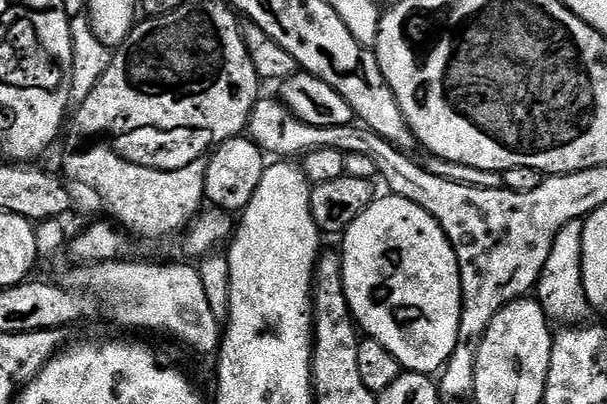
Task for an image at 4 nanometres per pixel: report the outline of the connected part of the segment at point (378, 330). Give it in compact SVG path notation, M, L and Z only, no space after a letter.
M383 194L342 233L341 240L345 298L356 325L370 339L381 342L381 346L397 358L400 369L438 373L453 354L453 346L457 346L457 330L463 309L459 263L441 226L421 206L400 196Z

